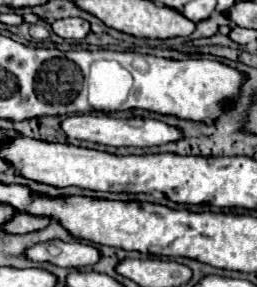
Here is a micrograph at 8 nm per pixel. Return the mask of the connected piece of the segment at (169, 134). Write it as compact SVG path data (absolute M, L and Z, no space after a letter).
M73 114L65 120L61 120L61 130L75 140L85 140L93 144L103 144L103 146L135 146L135 148L151 148L151 146L161 146L167 142L177 142L183 138L183 132L175 126L169 126L161 120L155 118L113 118L107 114L93 116L93 114Z

